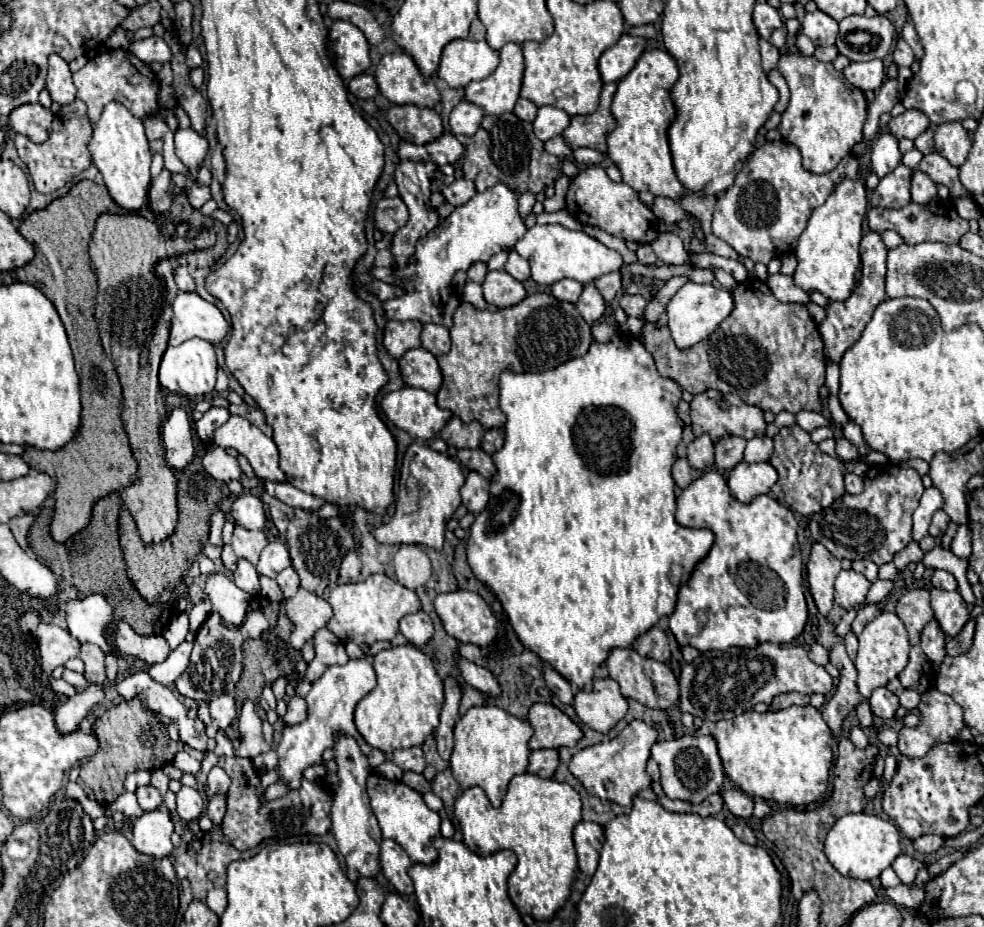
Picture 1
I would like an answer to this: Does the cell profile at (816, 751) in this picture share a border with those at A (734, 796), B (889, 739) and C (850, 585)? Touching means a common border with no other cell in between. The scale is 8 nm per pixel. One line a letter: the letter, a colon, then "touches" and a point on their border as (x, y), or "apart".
A: touches (744, 791)
B: apart
C: apart

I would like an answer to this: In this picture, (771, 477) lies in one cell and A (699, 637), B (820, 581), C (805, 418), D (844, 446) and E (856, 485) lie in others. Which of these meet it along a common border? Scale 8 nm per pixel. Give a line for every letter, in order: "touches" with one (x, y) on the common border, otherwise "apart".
A: touches (737, 498)
B: apart
C: apart
D: apart
E: apart

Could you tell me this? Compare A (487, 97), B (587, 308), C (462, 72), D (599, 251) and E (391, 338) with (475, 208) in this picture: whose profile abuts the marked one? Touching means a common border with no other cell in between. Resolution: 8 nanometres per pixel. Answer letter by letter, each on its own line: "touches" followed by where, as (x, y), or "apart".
A: apart
B: apart
C: apart
D: touches (519, 238)
E: touches (407, 320)

